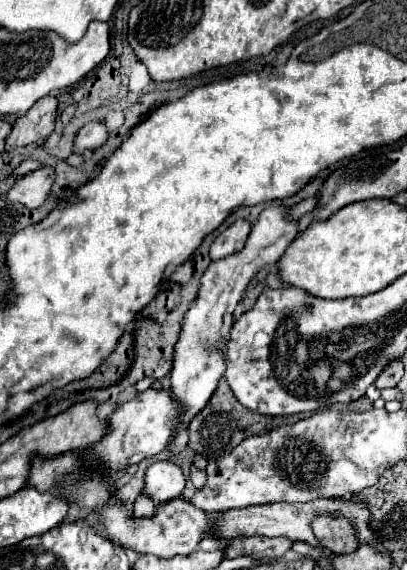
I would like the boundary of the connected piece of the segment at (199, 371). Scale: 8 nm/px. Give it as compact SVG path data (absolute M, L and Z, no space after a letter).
M266 207L258 221L252 225L248 241L240 253L226 259L212 261L202 275L202 287L196 301L190 305L182 317L180 339L174 345L174 365L170 371L170 393L178 405L178 421L174 433L186 429L190 421L208 405L214 395L218 381L226 371L226 347L230 341L230 329L234 323L234 307L238 305L244 289L254 279L254 275L268 265L274 265L286 247L298 235L298 221L288 217L290 207Z

